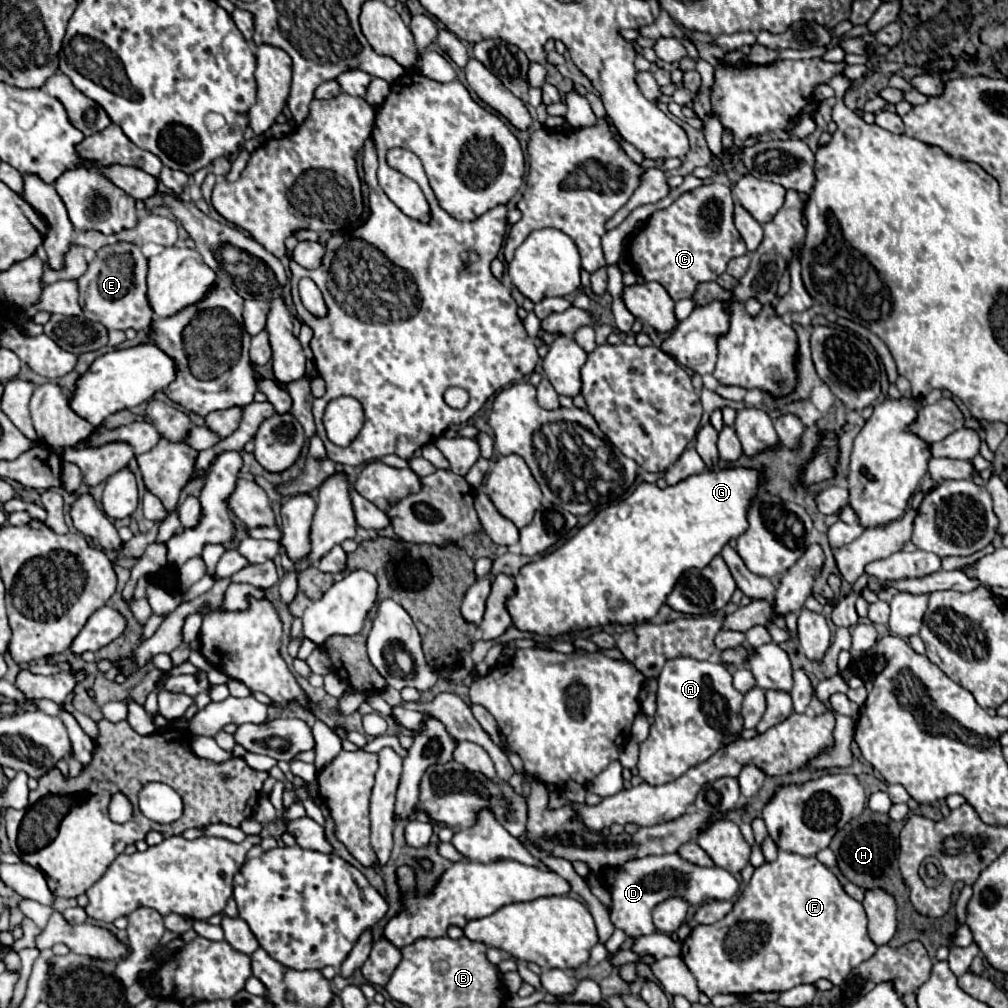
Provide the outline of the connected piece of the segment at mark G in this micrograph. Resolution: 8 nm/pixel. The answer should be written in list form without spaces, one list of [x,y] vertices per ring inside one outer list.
[[[722,469],[692,475],[666,489],[658,489],[650,483],[638,485],[630,497],[600,511],[562,547],[520,569],[514,579],[516,591],[506,601],[512,625],[520,631],[558,637],[598,625],[636,625],[652,619],[664,605],[666,595],[672,591],[682,571],[706,567],[730,539],[746,531],[746,507],[758,491],[758,483],[758,471],[754,469]]]

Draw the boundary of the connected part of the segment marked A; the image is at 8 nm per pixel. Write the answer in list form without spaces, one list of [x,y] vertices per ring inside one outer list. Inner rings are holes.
[[[696,659],[666,661],[658,675],[654,723],[648,739],[640,743],[640,777],[650,785],[674,781],[718,749],[734,743],[744,731],[740,705],[742,693],[734,689],[732,675],[724,665]]]

